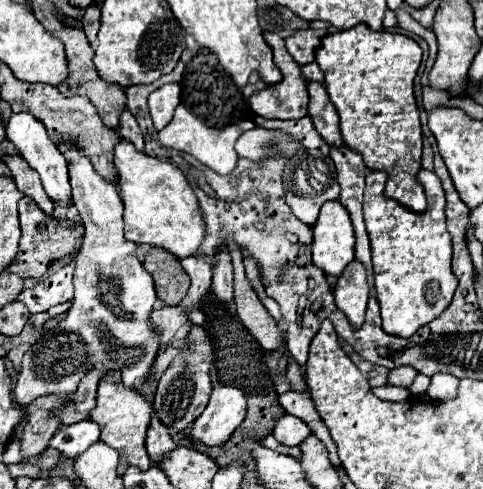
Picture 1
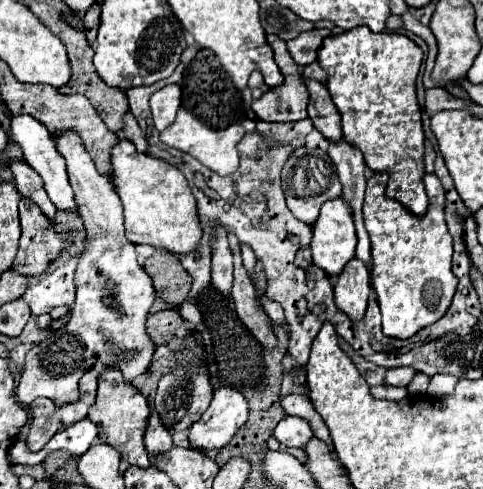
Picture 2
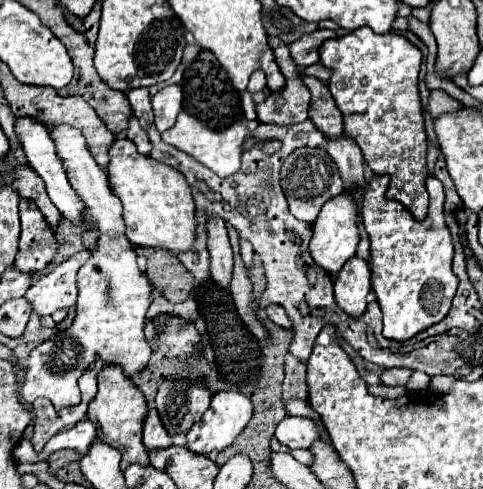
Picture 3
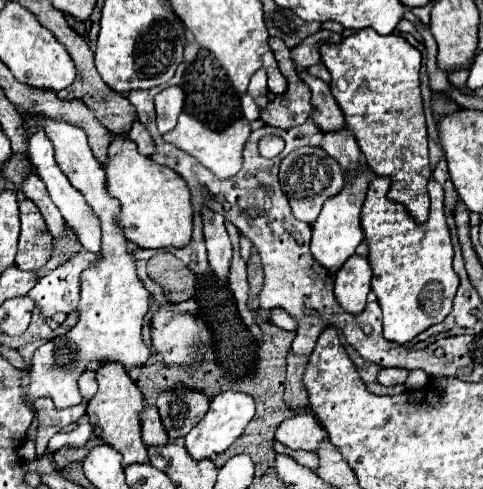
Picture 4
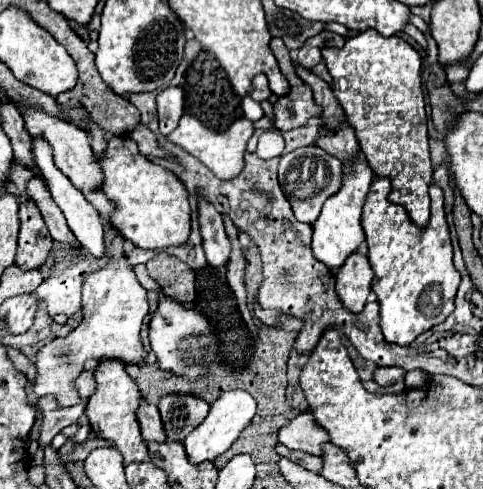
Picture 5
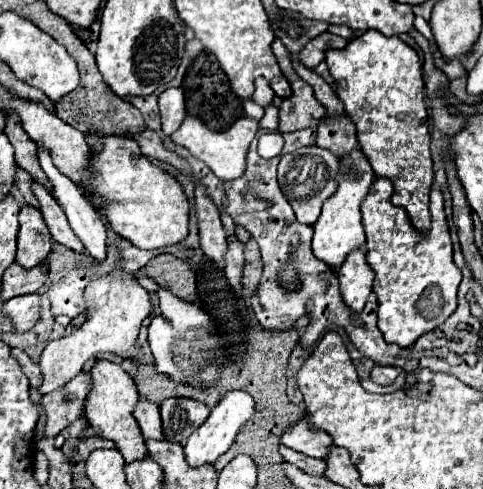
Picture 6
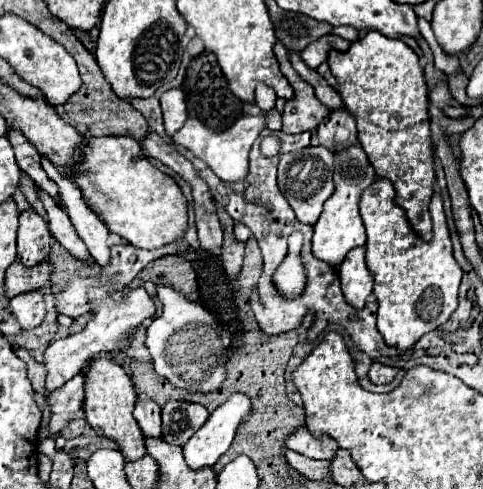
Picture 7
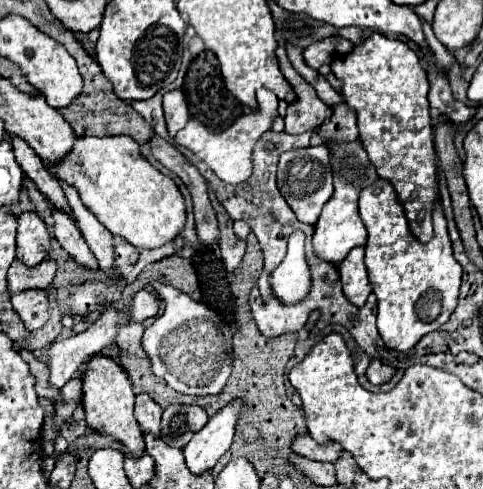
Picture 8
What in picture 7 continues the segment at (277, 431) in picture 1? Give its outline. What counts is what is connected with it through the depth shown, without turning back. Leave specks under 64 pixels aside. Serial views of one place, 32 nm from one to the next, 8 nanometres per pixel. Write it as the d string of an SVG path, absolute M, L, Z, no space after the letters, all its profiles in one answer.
M300 426L290 436L286 436L284 444L286 448L316 460L330 460L334 456L334 450L338 448L336 440L332 440L330 436L316 438L312 432L308 432L306 426Z

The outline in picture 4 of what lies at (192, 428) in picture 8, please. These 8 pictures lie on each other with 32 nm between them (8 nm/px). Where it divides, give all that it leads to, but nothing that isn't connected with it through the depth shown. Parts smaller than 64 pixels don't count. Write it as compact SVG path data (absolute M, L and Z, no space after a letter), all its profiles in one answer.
M172 388L160 392L156 400L156 408L170 438L186 436L204 418L208 406L208 396L204 396L204 392L192 392L192 388Z

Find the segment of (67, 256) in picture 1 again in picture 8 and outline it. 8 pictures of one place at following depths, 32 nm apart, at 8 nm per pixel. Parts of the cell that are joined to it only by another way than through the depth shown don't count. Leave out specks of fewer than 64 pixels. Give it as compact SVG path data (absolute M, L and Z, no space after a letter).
M22 212L18 216L18 260L36 266L48 258L50 234L44 220L36 212Z

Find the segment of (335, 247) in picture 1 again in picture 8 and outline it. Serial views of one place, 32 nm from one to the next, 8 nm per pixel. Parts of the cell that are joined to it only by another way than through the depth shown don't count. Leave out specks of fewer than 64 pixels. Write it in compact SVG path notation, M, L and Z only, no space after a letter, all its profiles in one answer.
M360 140L348 144L332 144L330 152L332 152L332 172L334 172L334 194L324 204L324 210L314 226L316 232L312 242L316 256L338 266L352 248L366 244L366 228L358 214L358 196L366 186L378 180L378 174L372 162L368 160L368 154L360 144Z

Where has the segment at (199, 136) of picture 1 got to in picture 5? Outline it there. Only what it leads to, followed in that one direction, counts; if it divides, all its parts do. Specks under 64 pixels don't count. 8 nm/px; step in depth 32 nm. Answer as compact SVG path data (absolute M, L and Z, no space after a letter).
M184 114L180 118L180 124L174 132L170 132L166 136L166 140L174 142L176 146L184 148L188 154L192 154L194 158L198 158L206 168L210 168L220 180L230 180L234 176L240 174L242 166L244 166L244 150L246 150L246 142L250 140L250 136L254 134L254 126L250 120L238 120L230 126L230 130L224 132L214 132L210 128L206 128L198 118Z

